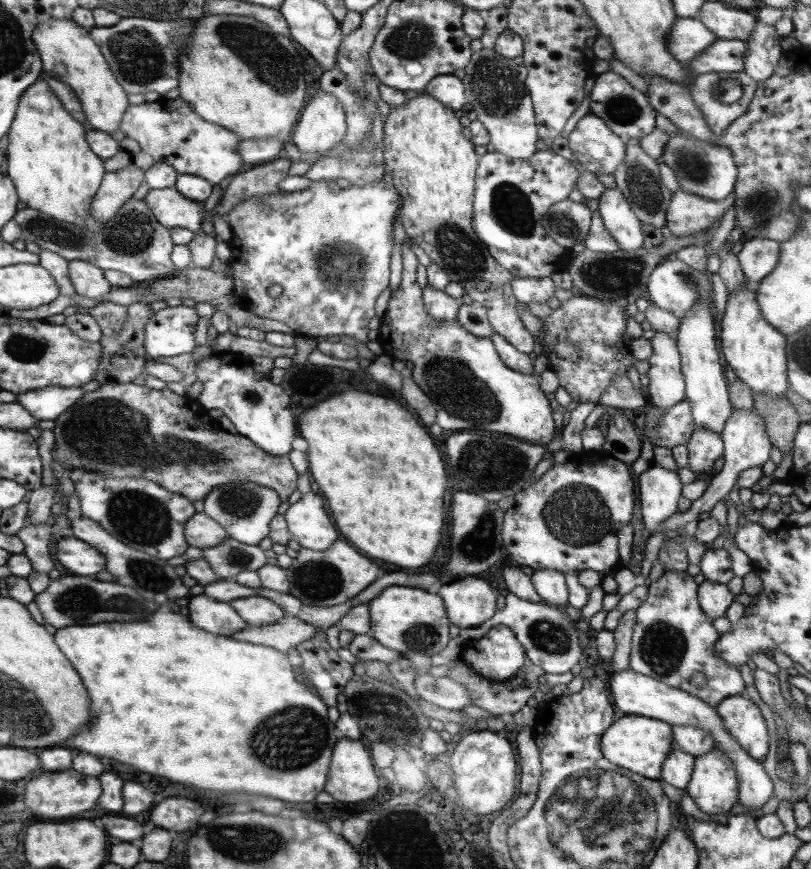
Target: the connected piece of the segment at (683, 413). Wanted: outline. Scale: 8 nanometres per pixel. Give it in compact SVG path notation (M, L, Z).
M684 399L682 402L676 402L672 408L664 410L654 430L645 428L644 432L653 446L665 446L672 450L677 444L687 445L694 430L692 408L690 402Z

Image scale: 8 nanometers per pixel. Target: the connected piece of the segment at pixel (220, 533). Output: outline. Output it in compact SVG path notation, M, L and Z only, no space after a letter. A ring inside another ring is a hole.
M196 513L186 524L186 537L188 546L196 548L214 548L229 538L227 530L220 526L211 516Z

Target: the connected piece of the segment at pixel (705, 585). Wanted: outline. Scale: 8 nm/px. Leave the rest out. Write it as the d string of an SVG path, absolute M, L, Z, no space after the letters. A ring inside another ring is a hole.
M705 580L700 584L700 606L710 622L726 615L726 610L735 602L734 596L724 583Z

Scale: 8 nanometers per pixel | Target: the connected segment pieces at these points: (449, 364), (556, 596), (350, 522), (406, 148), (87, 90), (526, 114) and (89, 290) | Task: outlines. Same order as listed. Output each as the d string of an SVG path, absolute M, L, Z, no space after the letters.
M410 241L404 242L402 247L404 254L404 266L402 283L391 294L388 307L381 318L379 326L378 342L383 347L385 355L393 360L402 360L412 368L414 382L420 386L422 392L434 403L436 407L435 423L444 431L458 432L467 431L471 428L490 430L500 434L512 434L521 441L538 444L546 448L550 444L556 424L552 420L552 408L544 391L540 389L538 375L522 374L512 370L503 361L499 352L494 348L491 338L476 337L463 326L458 320L452 322L438 322L432 318L427 310L426 302L422 302L422 288L416 284L416 270L418 270L418 258Z
M540 569L534 570L532 585L544 602L552 606L567 606L570 601L570 591L567 587L566 576L558 570Z
M344 390L298 417L300 436L309 446L306 453L310 475L328 498L328 508L336 518L340 534L368 556L400 568L420 568L428 564L436 552L436 540L440 542L444 526L442 496L446 492L446 462L414 414L400 408L396 400Z
M425 91L408 95L406 104L391 107L384 121L384 137L382 140L383 157L386 166L391 170L389 182L399 191L401 210L399 220L407 238L416 243L428 256L432 263L440 266L446 272L451 282L462 285L464 293L474 302L486 307L488 320L493 332L502 336L516 350L529 355L536 347L535 337L520 322L516 314L516 296L512 296L510 288L511 272L502 267L490 254L476 235L474 230L475 182L478 166L478 156L474 152L474 143L464 138L462 124L454 116L452 108Z
M53 18L40 24L34 33L36 44L45 62L45 72L57 76L62 82L74 87L86 111L89 128L112 134L122 130L128 112L128 91L112 70L111 63L103 53L103 47L92 36L92 31L75 19Z
M482 49L472 54L472 60L464 69L467 102L472 104L475 118L487 127L494 150L508 155L508 158L526 159L534 156L539 131L534 100L527 87L527 67L504 58L495 50Z
M85 260L71 261L71 278L78 293L88 298L104 298L116 289L102 268Z

